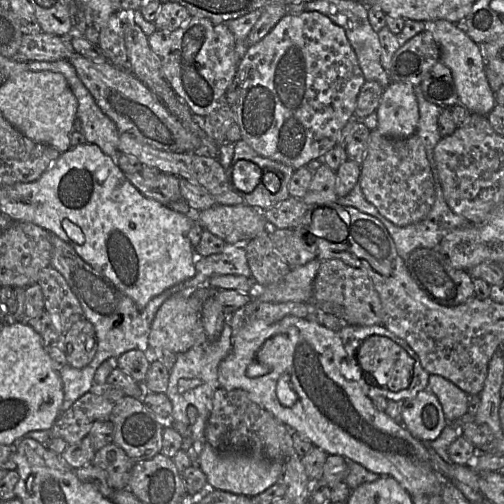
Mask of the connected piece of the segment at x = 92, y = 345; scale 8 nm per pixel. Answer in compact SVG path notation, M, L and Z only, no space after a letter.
M82 319L74 323L57 342L66 356L68 365L81 369L87 366L97 351L97 336L94 326Z

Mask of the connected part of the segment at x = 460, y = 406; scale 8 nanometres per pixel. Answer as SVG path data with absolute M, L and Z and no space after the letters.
M436 374L429 375L428 388L439 399L449 424L457 424L466 415L470 395L450 380Z

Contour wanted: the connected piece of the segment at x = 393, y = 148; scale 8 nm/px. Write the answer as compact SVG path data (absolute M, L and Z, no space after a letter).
M372 130L358 183L365 198L380 214L400 227L423 220L435 202L432 170L417 133L407 138L393 138Z

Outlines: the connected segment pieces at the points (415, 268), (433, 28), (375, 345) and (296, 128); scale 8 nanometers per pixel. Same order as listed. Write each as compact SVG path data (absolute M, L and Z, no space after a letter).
M417 248L405 261L410 275L431 301L452 307L463 304L475 296L473 279L468 271L453 267L439 248Z
M435 20L428 22L428 29L440 48L440 59L452 72L457 89L459 103L471 113L487 116L496 105L494 92L492 91L485 72L485 58L482 46L475 43L465 32L463 26L447 20Z
M372 335L360 345L360 367L373 376L377 386L398 392L406 389L413 375L413 359L391 339Z
M303 11L298 14L286 14L259 42L250 46L240 59L235 76L236 102L231 109L236 112L236 123L241 136L259 155L298 169L316 158L322 158L337 145L339 135L346 123L354 116L356 102L361 87L365 82L357 55L347 39L345 30L318 11Z

